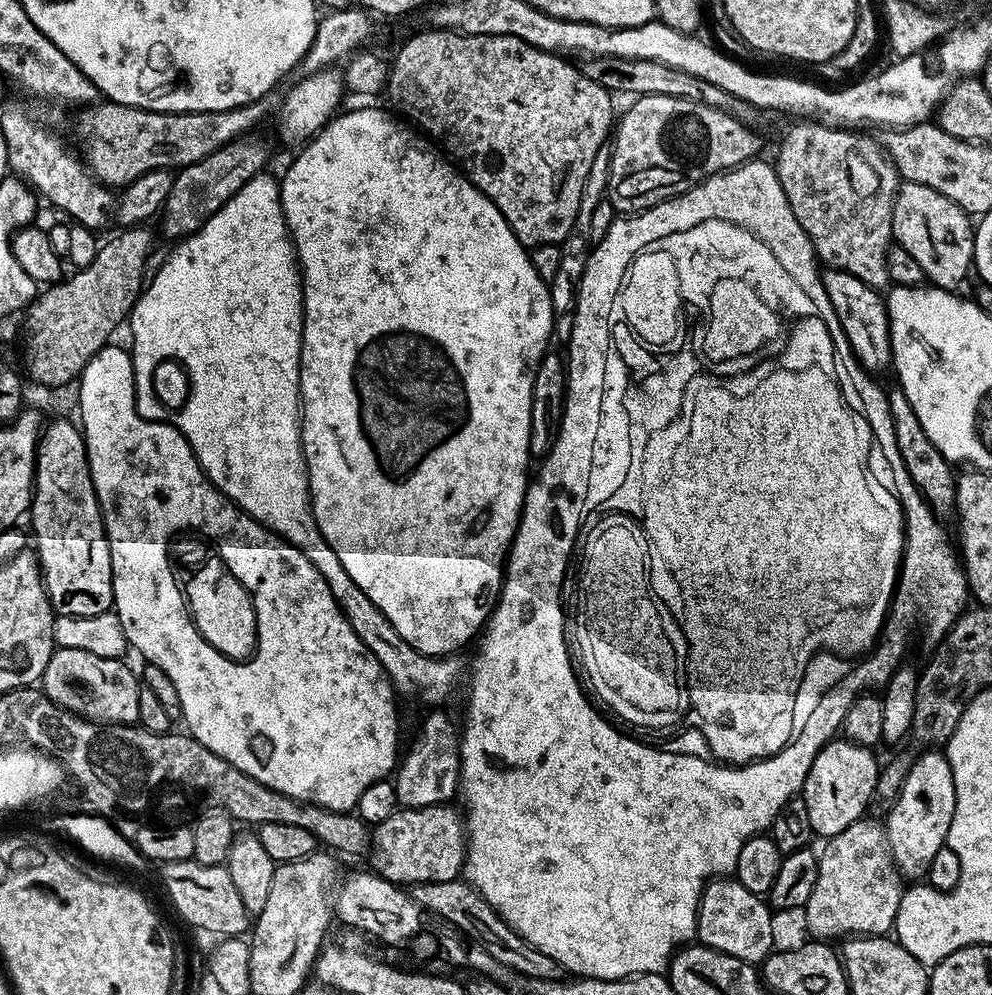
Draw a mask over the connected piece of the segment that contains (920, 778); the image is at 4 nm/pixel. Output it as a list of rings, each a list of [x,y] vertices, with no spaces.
[[[924,750],[913,759],[910,770],[906,774],[906,782],[902,782],[902,790],[892,807],[886,813],[886,827],[889,836],[889,844],[892,850],[893,862],[901,877],[909,876],[912,882],[919,878],[927,877],[930,870],[930,862],[934,862],[934,854],[938,854],[940,848],[945,847],[950,822],[954,818],[954,774],[950,770],[950,762],[947,755],[940,750]]]

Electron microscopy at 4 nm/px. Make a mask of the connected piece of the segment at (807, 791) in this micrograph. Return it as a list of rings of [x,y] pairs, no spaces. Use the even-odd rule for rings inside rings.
[[[833,738],[816,755],[810,774],[806,774],[802,798],[806,802],[806,814],[810,814],[810,826],[817,837],[841,834],[851,823],[865,819],[867,812],[864,811],[869,811],[881,769],[881,765],[876,764],[876,754],[871,748]]]

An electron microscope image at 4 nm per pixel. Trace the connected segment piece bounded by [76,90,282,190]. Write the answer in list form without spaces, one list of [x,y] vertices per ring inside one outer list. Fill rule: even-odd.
[[[279,91],[267,92],[249,104],[243,104],[230,110],[210,110],[209,112],[151,112],[141,108],[131,108],[125,104],[96,102],[85,107],[84,112],[76,120],[76,136],[80,139],[79,151],[89,172],[113,189],[120,190],[132,184],[134,178],[142,178],[142,174],[150,174],[150,170],[179,170],[194,162],[202,162],[219,148],[226,148],[230,141],[241,139],[245,134],[256,130],[260,122],[281,107],[282,96]]]

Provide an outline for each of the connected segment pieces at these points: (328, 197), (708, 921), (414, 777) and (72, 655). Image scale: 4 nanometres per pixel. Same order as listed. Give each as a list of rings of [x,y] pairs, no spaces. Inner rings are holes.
[[[356,108],[356,109],[354,109],[354,110],[353,110],[353,112],[344,112],[344,113],[343,113],[343,112],[344,112],[344,111],[341,111],[341,112],[340,112],[340,113],[339,113],[339,115],[337,115],[337,116],[336,116],[336,117],[335,117],[335,118],[333,118],[333,119],[331,119],[331,120],[329,120],[329,121],[328,121],[328,124],[327,124],[327,126],[326,126],[326,127],[324,127],[324,128],[322,128],[322,129],[320,129],[320,131],[319,131],[319,132],[317,132],[317,133],[316,133],[316,135],[315,135],[315,136],[313,136],[313,137],[312,137],[312,139],[311,139],[311,140],[309,140],[309,141],[307,141],[307,143],[305,143],[305,144],[304,144],[304,145],[303,145],[303,147],[301,147],[301,148],[300,148],[300,149],[299,149],[299,151],[297,151],[297,152],[300,152],[300,151],[301,151],[301,152],[300,152],[300,153],[298,153],[298,154],[297,154],[297,156],[296,156],[296,157],[294,157],[294,158],[293,158],[293,160],[292,160],[292,165],[290,165],[290,166],[289,166],[289,168],[288,168],[288,169],[286,169],[286,170],[285,170],[285,172],[284,172],[284,176],[283,176],[283,175],[282,175],[282,179],[281,179],[281,180],[280,180],[280,205],[281,205],[281,206],[282,206],[282,210],[283,210],[283,211],[284,211],[284,221],[285,221],[285,222],[286,222],[286,223],[288,223],[288,234],[289,234],[289,236],[291,236],[291,238],[292,238],[292,243],[293,243],[293,245],[294,245],[294,251],[295,251],[295,253],[296,253],[296,255],[297,255],[297,257],[298,257],[298,264],[299,264],[299,267],[300,267],[300,268],[301,268],[301,269],[302,269],[302,287],[303,287],[303,290],[304,290],[304,344],[303,344],[303,346],[302,346],[302,347],[300,347],[300,398],[301,398],[301,401],[302,401],[302,419],[301,419],[301,421],[300,421],[300,445],[301,445],[301,446],[303,446],[303,448],[304,448],[304,466],[305,466],[305,468],[307,468],[307,469],[308,469],[308,495],[309,495],[309,496],[311,496],[311,497],[312,497],[312,513],[313,513],[313,514],[314,514],[314,518],[315,518],[315,519],[316,519],[316,525],[317,525],[317,526],[318,526],[318,530],[319,530],[319,531],[320,531],[320,532],[321,532],[321,533],[322,533],[322,534],[323,534],[323,536],[324,536],[324,537],[325,537],[325,538],[326,538],[326,542],[327,542],[327,543],[328,543],[328,545],[329,545],[329,546],[331,546],[331,547],[332,547],[332,549],[333,549],[333,550],[334,550],[334,554],[338,554],[338,562],[342,562],[342,566],[346,566],[346,574],[350,574],[350,578],[354,578],[354,582],[358,582],[358,590],[362,590],[362,594],[366,594],[366,598],[370,598],[370,602],[374,602],[374,606],[378,606],[378,610],[382,610],[382,614],[383,614],[383,615],[384,615],[384,617],[386,617],[386,619],[387,619],[387,620],[388,620],[388,621],[389,621],[389,622],[390,622],[390,626],[394,626],[394,630],[398,630],[398,634],[399,634],[399,635],[400,635],[400,636],[401,636],[401,638],[403,638],[403,640],[404,640],[404,641],[406,641],[406,642],[407,642],[407,644],[409,644],[409,645],[410,645],[410,646],[414,646],[414,650],[418,650],[418,651],[419,651],[419,652],[420,652],[420,653],[422,653],[422,655],[424,655],[424,656],[430,656],[430,657],[433,657],[433,658],[448,658],[448,657],[451,657],[451,656],[452,656],[452,655],[453,655],[453,654],[456,654],[456,651],[458,651],[458,650],[459,650],[459,648],[460,648],[460,647],[462,647],[462,646],[463,646],[463,644],[468,644],[468,643],[470,643],[470,642],[471,642],[471,640],[472,640],[472,635],[474,635],[474,636],[473,636],[473,640],[474,640],[474,637],[475,637],[475,636],[476,636],[476,635],[477,635],[477,633],[479,633],[479,632],[480,632],[480,631],[481,631],[481,629],[483,629],[483,628],[484,628],[484,627],[485,627],[485,625],[487,625],[487,623],[488,623],[488,617],[489,617],[489,616],[491,616],[491,615],[492,615],[492,609],[493,609],[493,608],[495,608],[495,606],[496,606],[496,601],[497,601],[497,600],[499,600],[499,599],[500,599],[500,589],[501,589],[501,587],[502,587],[502,581],[503,581],[503,579],[504,579],[504,569],[505,569],[505,567],[506,567],[506,561],[507,561],[507,558],[508,558],[508,550],[509,550],[509,548],[511,548],[511,547],[512,547],[512,541],[513,541],[513,540],[515,540],[515,538],[516,538],[516,527],[517,527],[517,526],[518,526],[518,525],[520,525],[520,514],[521,514],[521,512],[523,512],[523,511],[525,511],[525,508],[526,508],[526,504],[524,504],[524,500],[525,500],[525,501],[526,501],[526,493],[527,493],[527,491],[528,491],[528,488],[529,488],[529,485],[530,485],[530,472],[529,472],[529,476],[528,476],[528,460],[529,460],[529,461],[530,461],[530,453],[529,453],[529,451],[528,451],[528,447],[529,447],[529,446],[530,446],[530,414],[531,414],[531,413],[532,413],[532,391],[533,391],[533,390],[534,390],[534,378],[535,378],[535,377],[536,377],[536,371],[537,371],[537,370],[538,370],[538,366],[539,366],[539,365],[540,365],[540,360],[541,360],[541,359],[542,359],[542,358],[543,358],[543,356],[544,356],[544,355],[546,355],[546,353],[547,353],[547,352],[548,352],[548,351],[549,351],[549,348],[548,348],[548,339],[550,339],[550,338],[551,338],[551,339],[553,339],[553,336],[554,336],[554,329],[553,329],[553,313],[552,313],[552,302],[551,302],[551,294],[550,294],[550,292],[549,292],[549,285],[548,285],[548,284],[547,284],[547,283],[546,283],[546,281],[545,281],[545,280],[544,280],[544,279],[543,279],[543,278],[542,278],[542,277],[540,277],[540,276],[539,276],[539,272],[538,272],[538,270],[536,270],[536,269],[535,269],[535,266],[534,266],[534,265],[533,265],[533,264],[532,264],[532,258],[531,258],[531,255],[530,255],[530,252],[529,252],[529,249],[527,249],[527,248],[525,248],[525,247],[524,247],[524,244],[523,244],[523,243],[522,243],[522,242],[518,242],[518,238],[517,238],[517,237],[516,237],[516,236],[515,236],[515,234],[514,234],[514,233],[513,233],[513,232],[512,232],[512,228],[511,228],[511,227],[510,227],[510,225],[509,225],[509,224],[508,224],[508,223],[507,223],[507,222],[506,222],[506,218],[505,218],[505,217],[504,217],[504,215],[503,215],[503,214],[502,214],[502,210],[498,210],[498,206],[494,206],[494,202],[493,202],[493,201],[492,201],[492,199],[490,199],[490,197],[488,197],[488,196],[487,196],[487,195],[486,195],[486,194],[482,194],[482,190],[478,190],[478,186],[474,186],[474,185],[473,185],[473,184],[471,184],[471,183],[470,183],[470,181],[468,181],[468,178],[467,178],[467,176],[465,176],[465,175],[464,175],[464,173],[463,173],[463,171],[461,171],[461,169],[460,169],[460,168],[459,168],[459,167],[457,167],[457,165],[456,165],[456,164],[455,164],[455,163],[453,163],[453,161],[452,161],[452,160],[451,160],[451,159],[448,159],[448,158],[445,158],[445,157],[444,157],[444,156],[443,156],[443,155],[441,155],[441,153],[440,153],[440,152],[439,152],[439,151],[437,151],[437,149],[436,149],[436,148],[435,148],[435,147],[433,147],[433,145],[432,145],[432,144],[431,144],[431,143],[429,143],[429,141],[428,141],[428,140],[427,140],[427,139],[425,139],[425,137],[424,137],[424,136],[423,136],[423,135],[421,135],[421,133],[420,133],[420,132],[419,132],[419,131],[416,131],[416,130],[413,130],[413,129],[412,129],[412,128],[411,128],[411,127],[409,127],[409,125],[408,125],[408,124],[407,124],[407,123],[404,123],[404,124],[405,124],[405,125],[404,125],[404,124],[399,124],[399,122],[398,122],[398,121],[396,121],[396,120],[395,120],[395,118],[394,118],[394,117],[392,117],[392,116],[387,116],[387,114],[386,114],[386,113],[384,113],[384,112],[383,112],[383,110],[382,110],[382,109],[380,109],[380,108]]]
[[[717,878],[709,880],[700,896],[700,909],[696,912],[696,936],[699,943],[730,954],[739,960],[756,966],[773,951],[771,938],[771,918],[773,909],[764,904],[759,895],[734,878]]]
[[[432,710],[420,724],[420,730],[412,740],[412,749],[399,761],[394,772],[394,783],[401,808],[425,808],[435,804],[452,804],[460,790],[460,734],[458,720],[444,710]]]
[[[56,648],[50,662],[46,662],[44,675],[38,684],[44,695],[73,716],[83,716],[101,726],[136,724],[141,681],[124,665],[123,659],[98,658],[98,654],[86,654],[86,650]]]

